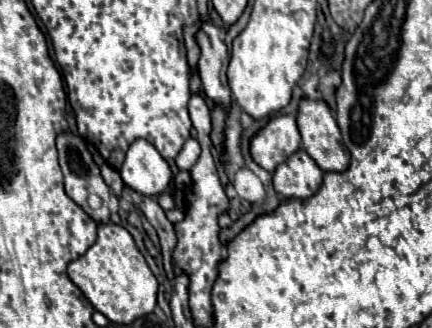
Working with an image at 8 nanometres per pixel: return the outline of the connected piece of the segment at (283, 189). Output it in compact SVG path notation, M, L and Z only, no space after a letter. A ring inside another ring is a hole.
M301 148L277 166L273 174L275 192L283 198L307 198L317 192L323 182L323 170Z

